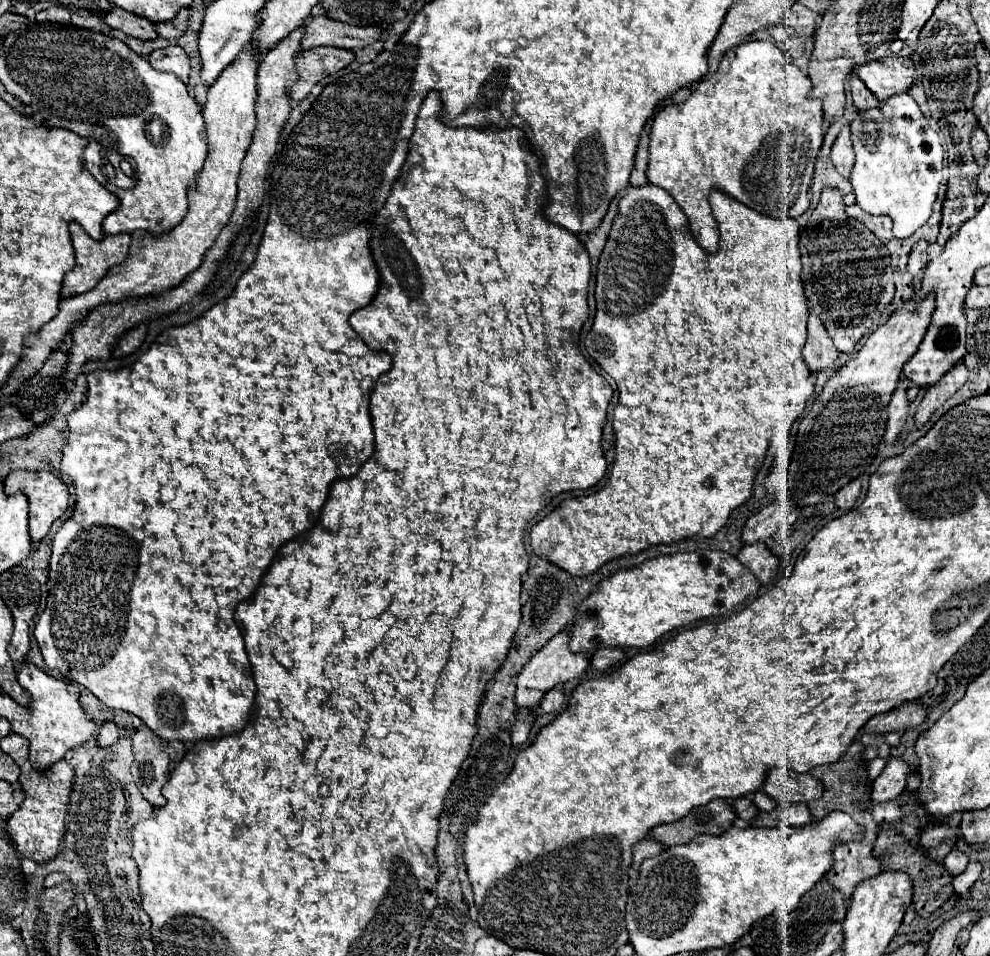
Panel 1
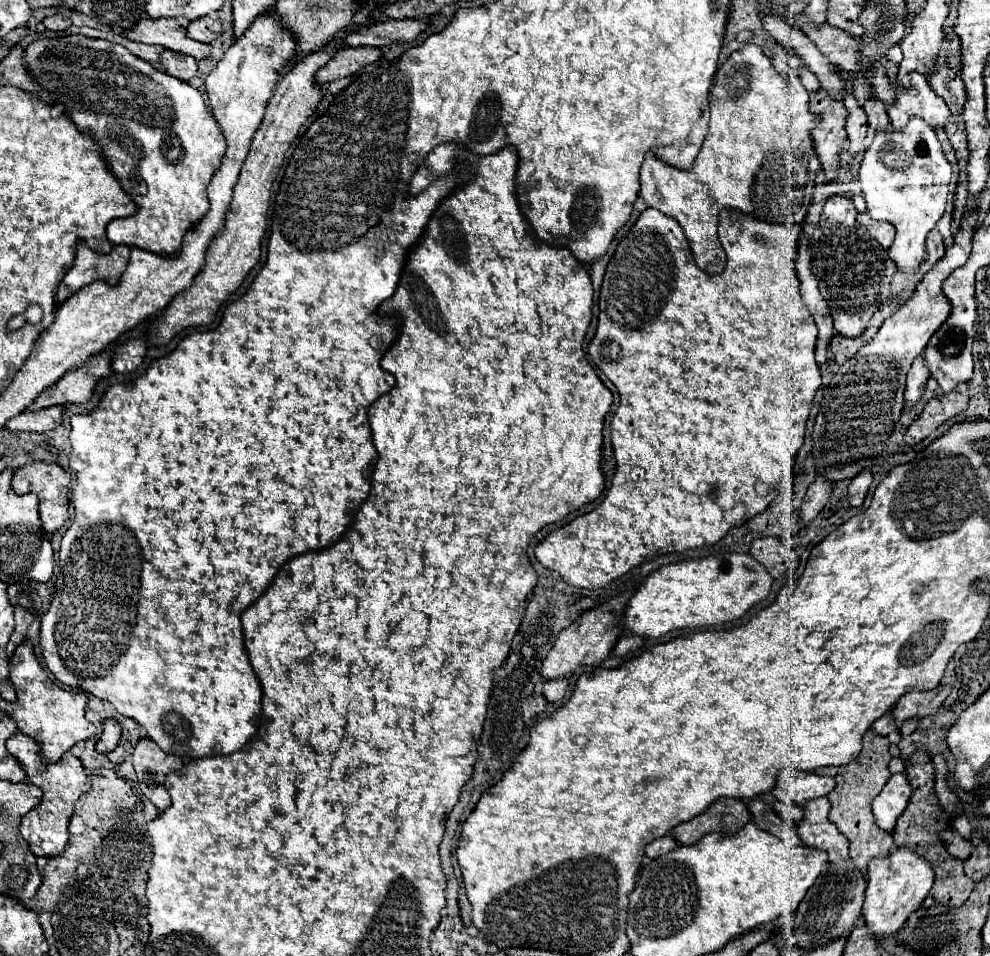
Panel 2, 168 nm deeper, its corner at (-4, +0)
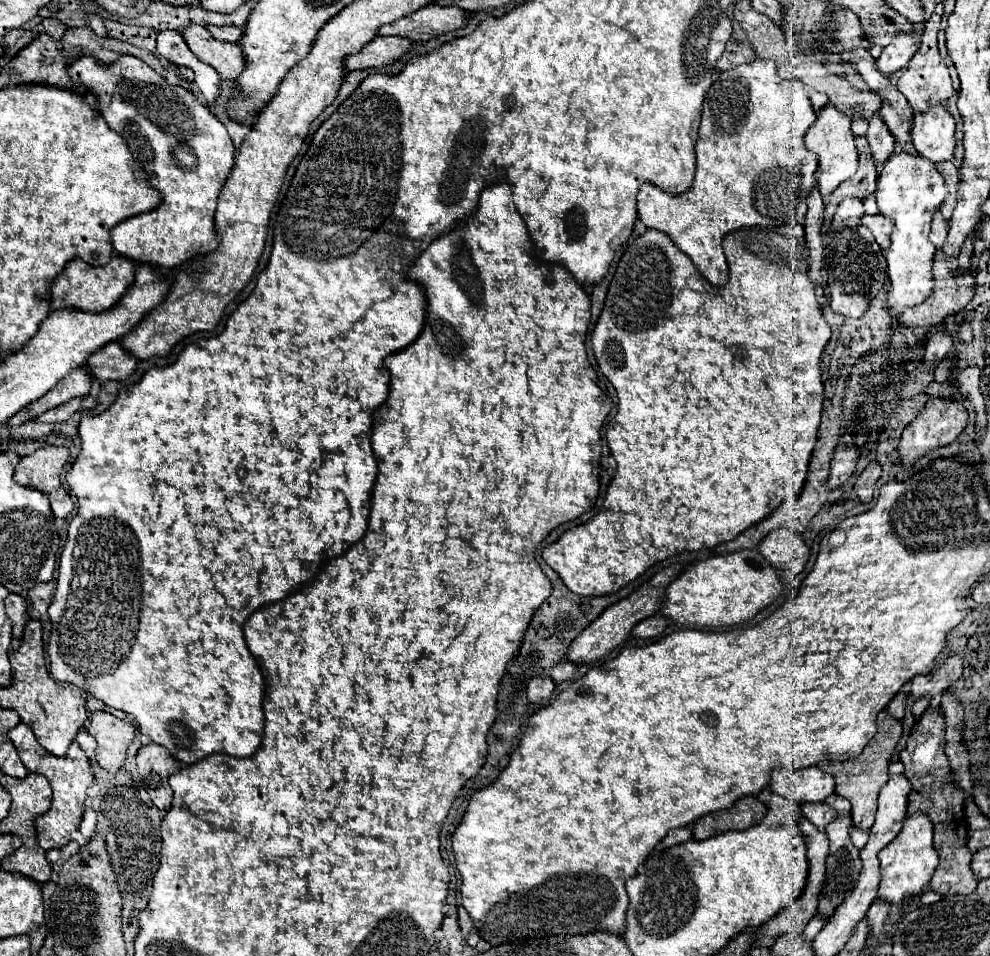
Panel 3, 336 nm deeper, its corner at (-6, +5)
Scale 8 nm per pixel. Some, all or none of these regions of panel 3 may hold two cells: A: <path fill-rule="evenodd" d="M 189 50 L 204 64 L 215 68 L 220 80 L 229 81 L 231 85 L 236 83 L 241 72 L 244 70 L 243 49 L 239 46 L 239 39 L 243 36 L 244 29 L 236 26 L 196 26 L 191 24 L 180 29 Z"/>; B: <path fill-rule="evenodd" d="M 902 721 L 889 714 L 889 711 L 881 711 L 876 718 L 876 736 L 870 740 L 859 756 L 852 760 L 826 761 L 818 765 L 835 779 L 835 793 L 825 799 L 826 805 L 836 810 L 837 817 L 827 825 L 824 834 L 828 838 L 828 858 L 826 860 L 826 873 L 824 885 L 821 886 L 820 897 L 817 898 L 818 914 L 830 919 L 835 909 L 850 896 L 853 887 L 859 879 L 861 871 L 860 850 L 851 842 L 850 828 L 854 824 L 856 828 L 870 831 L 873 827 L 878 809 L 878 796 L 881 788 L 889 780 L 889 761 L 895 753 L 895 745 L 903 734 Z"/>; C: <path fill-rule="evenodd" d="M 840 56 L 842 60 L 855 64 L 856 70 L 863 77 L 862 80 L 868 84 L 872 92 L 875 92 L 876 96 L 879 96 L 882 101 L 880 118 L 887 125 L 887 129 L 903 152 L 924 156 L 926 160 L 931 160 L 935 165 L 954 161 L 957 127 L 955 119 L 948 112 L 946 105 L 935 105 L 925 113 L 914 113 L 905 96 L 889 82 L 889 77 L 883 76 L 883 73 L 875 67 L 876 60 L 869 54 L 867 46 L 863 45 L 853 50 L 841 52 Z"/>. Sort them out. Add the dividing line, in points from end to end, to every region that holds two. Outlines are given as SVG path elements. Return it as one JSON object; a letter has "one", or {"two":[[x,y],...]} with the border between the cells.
{"A":{"two":[[207,27],[206,29],[216,39],[237,43]]},"B":{"two":[[835,793],[842,795],[850,803],[849,816],[852,823]]},"C":{"two":[[914,113],[911,117],[910,138],[918,154]]}}

